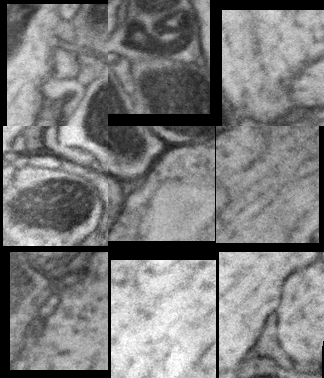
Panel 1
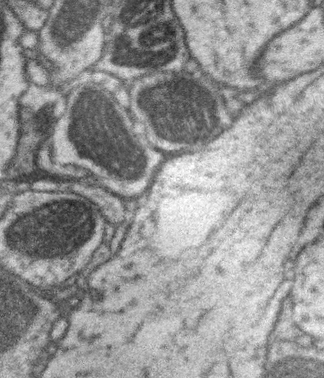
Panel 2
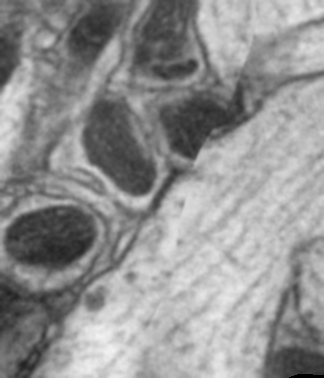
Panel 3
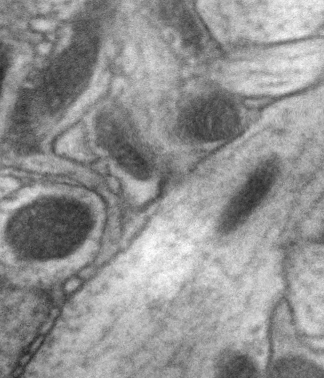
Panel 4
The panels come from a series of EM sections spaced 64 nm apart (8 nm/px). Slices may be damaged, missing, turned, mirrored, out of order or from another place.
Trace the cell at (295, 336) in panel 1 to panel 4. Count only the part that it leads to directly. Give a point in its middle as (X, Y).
(323, 285)

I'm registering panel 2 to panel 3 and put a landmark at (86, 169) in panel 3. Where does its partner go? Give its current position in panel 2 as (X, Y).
(76, 163)

